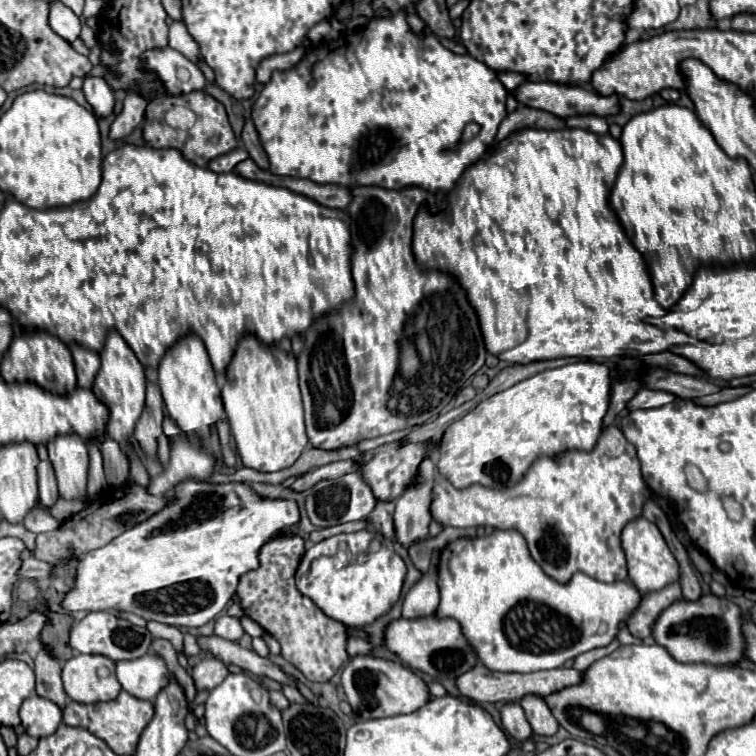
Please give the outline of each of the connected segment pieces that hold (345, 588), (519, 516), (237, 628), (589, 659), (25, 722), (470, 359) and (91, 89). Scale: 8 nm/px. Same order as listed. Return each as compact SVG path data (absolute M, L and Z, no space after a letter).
M341 533L311 545L295 573L297 589L325 615L347 627L363 627L385 615L399 599L407 567L381 533Z
M607 427L591 451L565 451L555 459L539 457L525 473L525 479L507 489L489 489L481 485L455 489L449 481L439 479L433 485L431 517L451 527L489 525L495 529L517 529L525 537L533 559L559 583L569 581L577 571L603 583L615 583L627 579L627 561L619 539L621 529L641 515L647 497L649 489L641 477L635 447L627 443L617 427Z
M229 615L217 617L217 621L215 621L215 635L223 637L223 639L227 639L227 641L239 641L243 633L245 633L245 631L243 631L239 619L229 617Z
M613 639L613 643L609 643L609 647L599 647L599 649L593 649L593 651L581 653L581 655L575 659L575 665L573 665L573 667L575 667L577 671L583 671L583 669L587 669L593 661L597 661L597 659L601 659L601 657L613 653L617 647L619 647L619 641Z
M31 695L21 705L21 725L25 731L29 729L31 737L47 737L53 735L53 731L61 723L61 709L51 703L49 699L43 699L39 695Z
M351 187L351 203L347 205L345 213L351 217L353 227L351 229L351 257L349 257L349 267L351 267L351 279L353 279L353 287L355 287L355 295L349 303L341 303L341 307L337 311L329 311L323 313L321 317L317 317L309 331L303 333L303 351L297 357L297 371L299 371L299 387L301 387L301 395L303 395L303 407L305 407L305 427L307 427L307 437L311 447L317 449L325 449L325 451L333 451L333 449L341 449L341 447L351 447L357 445L363 439L373 439L379 435L389 435L393 431L403 431L415 425L423 425L431 419L435 419L441 409L453 399L453 395L467 383L467 379L485 365L485 345L483 345L483 337L481 337L481 329L479 329L479 321L477 315L473 311L473 307L467 301L465 291L461 289L461 285L457 283L455 277L451 275L441 275L437 271L421 271L413 259L411 253L411 237L413 237L413 219L421 207L421 187L403 187L403 189L383 189L383 187Z
M89 77L83 83L83 93L87 103L93 107L97 117L109 117L115 105L115 93L101 77Z

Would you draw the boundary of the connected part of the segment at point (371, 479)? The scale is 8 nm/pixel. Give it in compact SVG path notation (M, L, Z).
M399 441L393 443L385 443L373 451L363 453L361 459L361 475L363 479L369 483L369 487L373 489L373 495L381 501L393 501L397 499L405 487L413 481L413 477L417 475L417 467L423 461L423 457L429 455L429 445L427 443L407 443L401 445Z

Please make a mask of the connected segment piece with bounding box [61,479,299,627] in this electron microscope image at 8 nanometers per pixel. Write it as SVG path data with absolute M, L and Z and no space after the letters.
M183 481L177 485L175 489L175 501L171 505L167 505L163 511L155 513L153 517L149 517L147 521L135 525L133 529L127 529L125 533L121 533L119 537L115 537L109 545L89 551L79 563L77 563L77 573L75 573L75 585L65 593L61 607L65 611L127 611L127 613L135 613L139 617L143 617L145 621L159 621L165 625L173 625L173 627L201 627L207 621L211 621L213 617L217 617L227 603L231 601L233 593L237 591L237 581L243 573L257 569L259 567L259 549L275 535L295 529L295 525L299 523L299 509L295 501L285 501L285 499L263 499L259 497L249 485L245 483L225 483L225 485L213 485L213 483L205 483L205 481Z

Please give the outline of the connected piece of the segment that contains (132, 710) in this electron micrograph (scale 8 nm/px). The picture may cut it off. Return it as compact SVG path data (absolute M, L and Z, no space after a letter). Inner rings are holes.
M121 691L115 701L93 703L93 705L81 705L81 703L71 701L63 709L63 723L71 725L71 727L81 727L81 729L97 735L99 739L107 741L107 745L117 755L133 755L135 753L139 735L143 733L143 729L147 727L147 723L151 719L153 719L153 703L137 699L137 697L129 695L127 691Z

